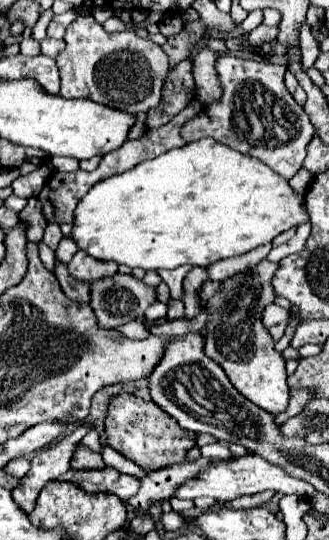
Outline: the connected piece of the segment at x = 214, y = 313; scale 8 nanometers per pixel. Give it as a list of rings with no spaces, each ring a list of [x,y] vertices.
[[[261,261],[251,273],[241,273],[223,283],[223,289],[207,303],[209,321],[205,325],[205,355],[223,367],[225,375],[233,387],[257,407],[271,415],[281,415],[289,405],[289,385],[285,359],[273,349],[273,339],[263,327],[263,309],[273,303],[275,293],[271,287],[271,277],[279,263]]]

